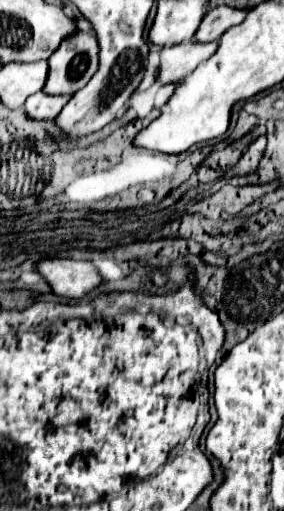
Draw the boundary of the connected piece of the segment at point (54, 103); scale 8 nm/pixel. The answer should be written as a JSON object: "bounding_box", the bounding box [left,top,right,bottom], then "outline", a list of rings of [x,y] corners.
{"bounding_box":[24,93,70,121],"outline":[[[34,93],[26,103],[24,103],[24,113],[28,119],[32,121],[46,121],[46,119],[52,119],[54,115],[58,115],[62,111],[62,107],[68,103],[70,97],[64,97],[64,95],[58,95],[58,97],[52,97],[52,95],[44,95],[44,93]]]}

